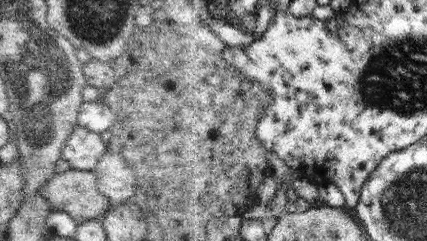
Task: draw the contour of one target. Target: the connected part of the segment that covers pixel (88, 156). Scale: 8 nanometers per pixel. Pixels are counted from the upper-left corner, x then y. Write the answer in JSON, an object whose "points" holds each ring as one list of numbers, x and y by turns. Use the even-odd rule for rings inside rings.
{"points":[[76,124,66,141,62,159,70,163,71,169,95,171,98,160,108,152,108,144,102,142,101,134]]}

